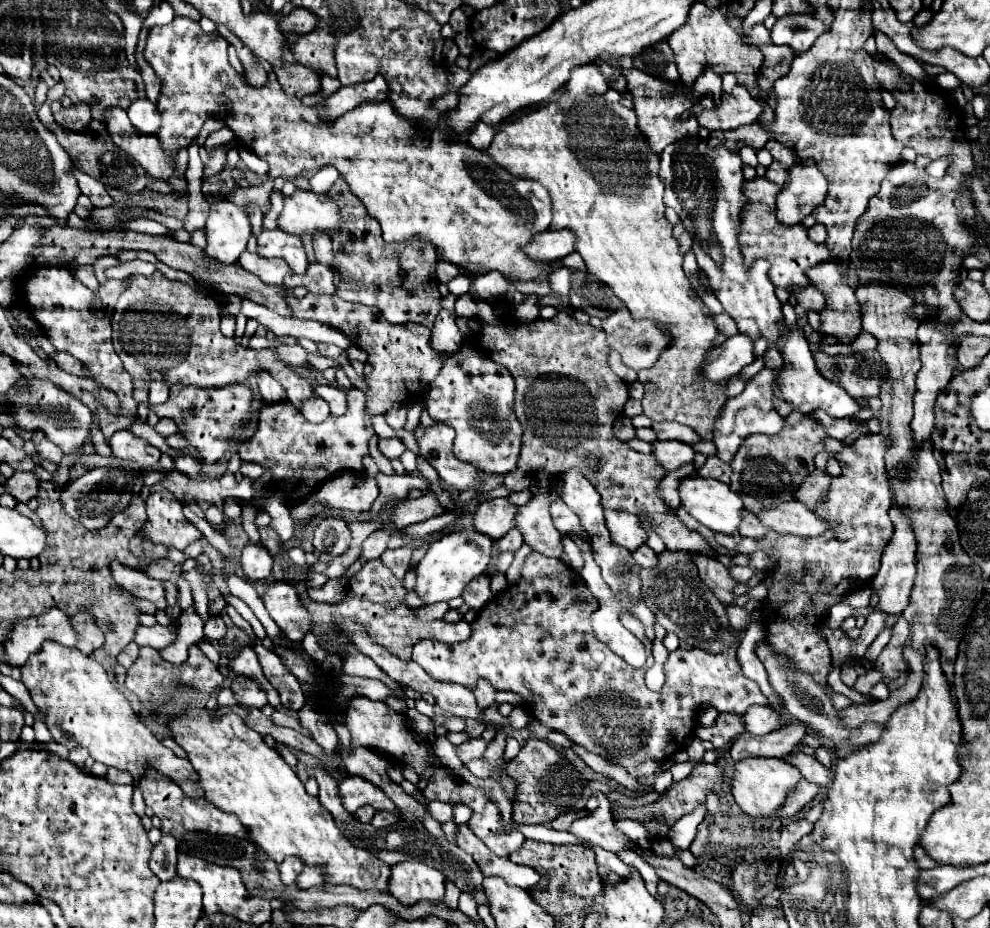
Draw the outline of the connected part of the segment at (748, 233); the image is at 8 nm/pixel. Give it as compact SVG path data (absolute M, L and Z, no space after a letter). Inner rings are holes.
M754 177L752 181L742 183L742 191L748 199L748 205L742 211L742 229L738 233L740 251L744 255L744 265L752 267L756 259L766 259L770 263L770 279L776 287L806 287L808 277L806 271L822 261L832 261L832 253L826 245L816 245L808 239L804 225L782 225L776 219L776 195L780 193L780 185L770 183L764 177Z

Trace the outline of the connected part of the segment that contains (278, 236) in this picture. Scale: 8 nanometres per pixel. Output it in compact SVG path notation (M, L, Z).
M272 191L270 195L272 209L268 215L264 215L264 229L258 235L258 255L262 257L280 257L284 259L292 273L304 273L308 267L308 257L302 247L302 241L296 235L288 235L278 229L276 219L282 211L282 193Z

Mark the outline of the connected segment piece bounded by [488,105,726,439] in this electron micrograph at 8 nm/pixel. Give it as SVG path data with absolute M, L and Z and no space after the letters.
M558 105L538 107L536 111L520 115L516 121L504 123L490 149L488 155L496 165L506 169L510 175L520 179L532 179L542 183L552 199L552 223L550 229L568 229L576 235L576 251L582 255L588 271L602 283L606 283L616 297L620 297L630 309L634 319L652 319L660 327L672 333L672 345L664 349L658 363L650 369L638 373L638 381L644 385L644 399L641 405L644 413L652 421L678 421L682 425L692 427L702 439L712 439L712 427L720 407L726 401L724 387L718 383L710 383L700 375L700 363L706 353L712 349L712 341L716 337L716 325L712 317L702 313L702 299L692 289L690 279L682 271L682 253L678 249L678 241L672 237L672 223L664 215L664 185L654 181L654 185L600 185L594 177L582 177L582 165L574 155L570 143L566 141L568 117L558 109Z

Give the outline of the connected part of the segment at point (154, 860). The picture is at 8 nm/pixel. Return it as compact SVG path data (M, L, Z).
M162 835L162 839L154 845L150 857L150 869L160 881L168 881L176 877L176 839L172 835Z

